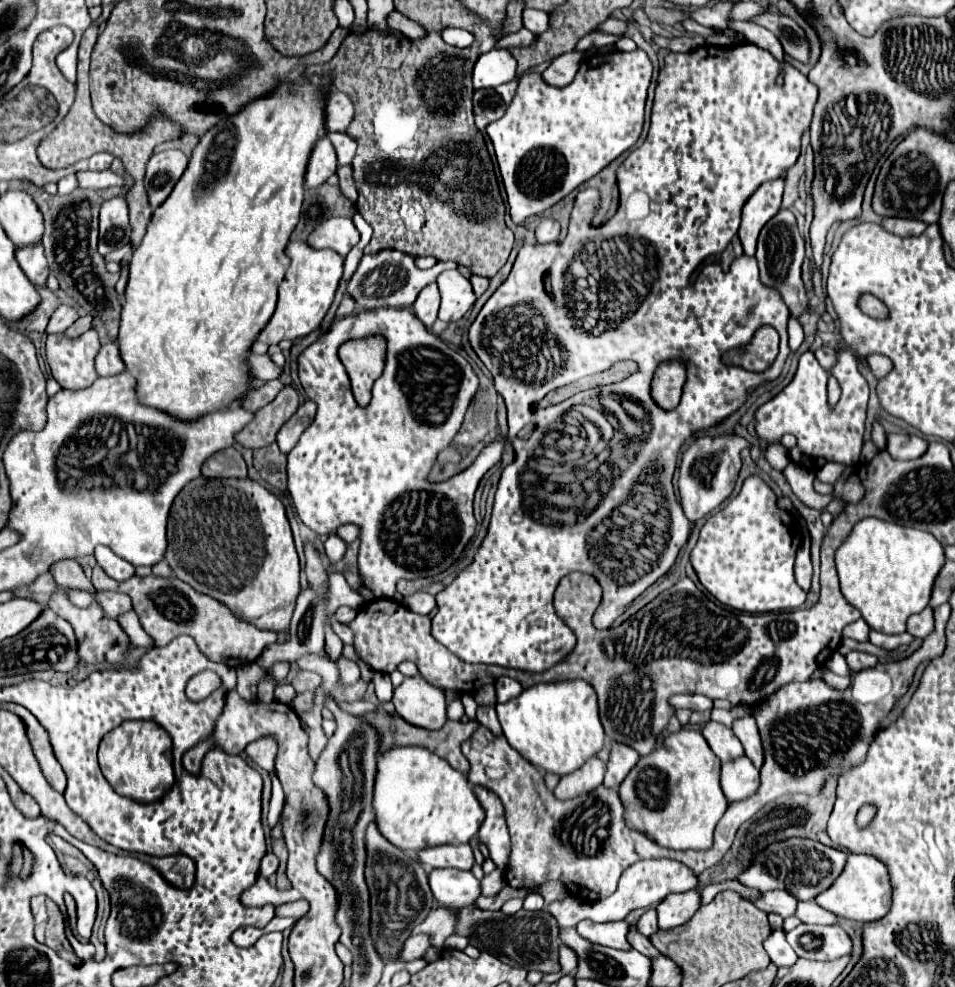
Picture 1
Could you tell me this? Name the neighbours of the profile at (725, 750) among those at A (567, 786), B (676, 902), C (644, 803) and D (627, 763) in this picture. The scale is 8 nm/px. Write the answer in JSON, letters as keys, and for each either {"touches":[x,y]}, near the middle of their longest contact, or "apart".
{"A":"apart","B":"apart","C":{"touches":[710,747]},"D":"apart"}

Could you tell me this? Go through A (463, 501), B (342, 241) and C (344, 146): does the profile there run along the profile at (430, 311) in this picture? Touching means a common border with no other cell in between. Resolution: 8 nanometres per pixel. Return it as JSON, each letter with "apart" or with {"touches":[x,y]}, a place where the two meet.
{"A":{"touches":[421,321]},"B":"apart","C":"apart"}

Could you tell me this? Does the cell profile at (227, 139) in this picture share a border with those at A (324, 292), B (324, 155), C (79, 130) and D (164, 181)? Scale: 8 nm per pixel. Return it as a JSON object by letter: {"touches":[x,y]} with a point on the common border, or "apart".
{"A":{"touches":[278,288]},"B":{"touches":[309,157]},"C":{"touches":[145,230]},"D":{"touches":[174,185]}}

